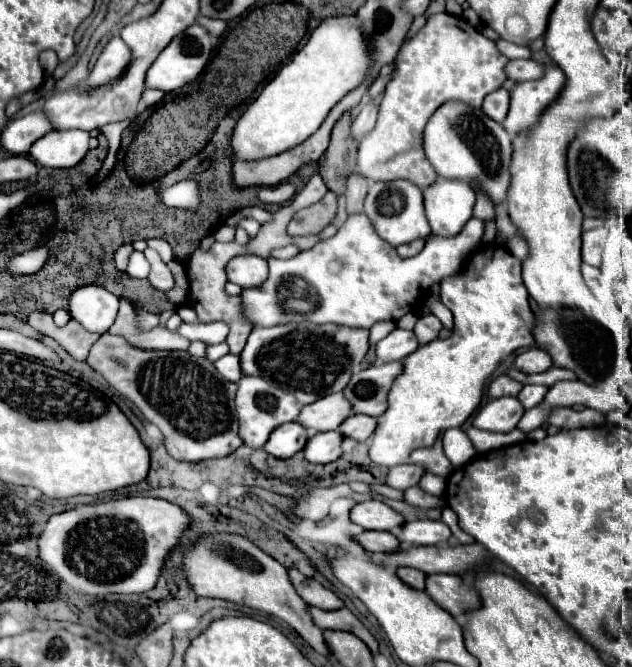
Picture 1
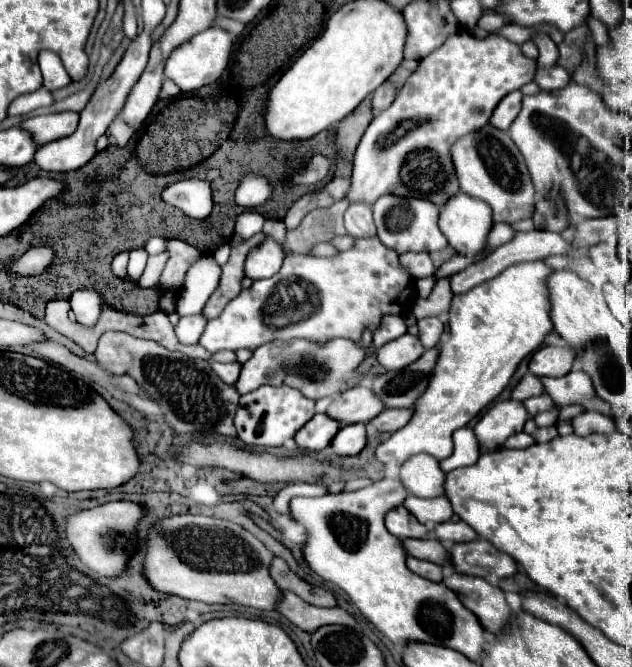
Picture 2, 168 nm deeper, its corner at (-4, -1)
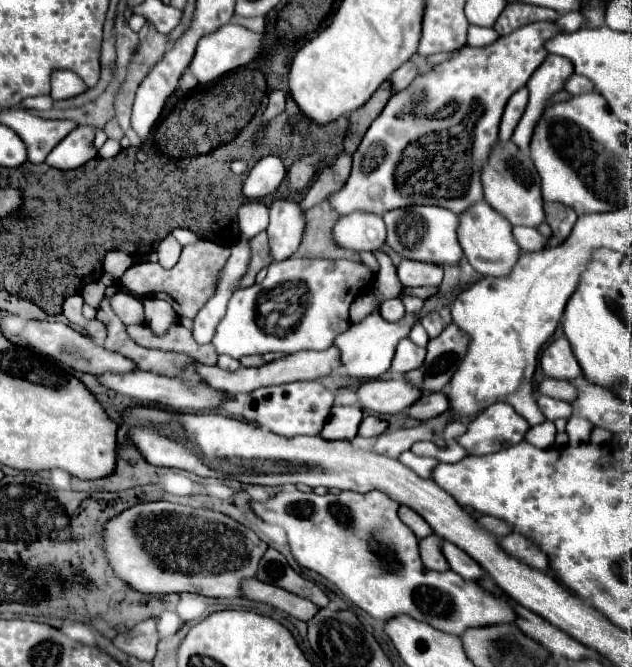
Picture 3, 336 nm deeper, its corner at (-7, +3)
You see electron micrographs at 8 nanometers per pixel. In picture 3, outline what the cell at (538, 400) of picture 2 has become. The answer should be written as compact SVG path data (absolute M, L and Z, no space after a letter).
M539 395L539 397L537 397L537 403L539 403L543 415L545 415L549 421L569 419L571 413L573 413L571 403L559 401L559 399L553 399L553 397L547 397L547 395Z

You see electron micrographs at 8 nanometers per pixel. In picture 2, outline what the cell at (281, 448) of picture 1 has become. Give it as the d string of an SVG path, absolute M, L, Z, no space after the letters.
M314 415L296 435L294 441L300 449L304 451L322 451L324 447L330 445L332 437L336 435L336 431L340 429L340 425L332 419L328 419L326 415Z

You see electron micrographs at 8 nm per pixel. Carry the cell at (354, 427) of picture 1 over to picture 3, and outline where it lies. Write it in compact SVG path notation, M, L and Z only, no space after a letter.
M441 391L441 393L429 393L425 395L423 399L419 399L419 403L415 403L415 407L411 407L407 413L415 419L421 419L421 421L427 421L431 417L437 417L437 415L443 415L447 409L449 409L449 403L447 403L447 395Z

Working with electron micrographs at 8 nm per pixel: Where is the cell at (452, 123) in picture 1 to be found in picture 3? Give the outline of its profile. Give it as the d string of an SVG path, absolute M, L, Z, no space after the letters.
M507 141L505 145L497 143L483 167L483 193L485 201L501 213L511 225L539 227L545 223L545 209L541 197L541 179L535 171L531 159L527 159L525 151L515 147L515 143Z

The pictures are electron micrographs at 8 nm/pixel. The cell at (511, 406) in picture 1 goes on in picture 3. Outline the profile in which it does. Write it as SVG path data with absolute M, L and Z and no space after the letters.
M495 403L477 415L457 443L469 455L489 455L525 441L529 423L509 405Z

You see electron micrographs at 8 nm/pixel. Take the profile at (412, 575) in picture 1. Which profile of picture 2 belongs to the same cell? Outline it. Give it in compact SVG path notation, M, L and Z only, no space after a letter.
M408 557L408 559L406 559L406 565L408 565L408 569L410 569L412 573L416 573L416 575L428 579L428 581L434 581L434 583L440 583L442 577L444 577L442 567L436 565L436 563L430 563L430 561L420 561L420 559Z

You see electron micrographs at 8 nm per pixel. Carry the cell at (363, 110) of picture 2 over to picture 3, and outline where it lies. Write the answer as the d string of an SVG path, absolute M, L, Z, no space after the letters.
M385 81L363 107L355 109L349 115L351 125L349 125L347 135L345 135L345 153L353 153L359 147L365 131L369 129L369 125L373 123L373 119L383 111L383 107L387 105L387 101L389 101L391 95L393 95L391 81Z

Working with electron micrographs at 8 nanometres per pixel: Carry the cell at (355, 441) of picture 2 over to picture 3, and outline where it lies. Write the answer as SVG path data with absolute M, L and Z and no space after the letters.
M365 417L363 423L361 423L361 427L359 427L359 435L361 437L377 437L387 427L389 427L389 423L383 421L383 419L379 419L379 417Z

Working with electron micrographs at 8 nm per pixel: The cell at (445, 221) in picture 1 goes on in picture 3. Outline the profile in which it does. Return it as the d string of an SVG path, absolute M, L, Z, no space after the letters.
M485 201L475 203L475 207L471 207L471 211L467 211L467 215L459 215L459 221L461 221L459 223L459 243L461 243L469 263L481 275L507 277L523 253L511 233L511 229L513 229L511 223L507 223L507 219L503 219L503 215L499 215Z

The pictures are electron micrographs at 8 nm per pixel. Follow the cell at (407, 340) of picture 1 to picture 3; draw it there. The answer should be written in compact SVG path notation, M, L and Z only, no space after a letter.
M403 339L397 345L397 351L395 351L395 357L391 363L391 371L405 375L413 369L419 369L423 365L423 361L425 361L425 349L417 347L409 339Z

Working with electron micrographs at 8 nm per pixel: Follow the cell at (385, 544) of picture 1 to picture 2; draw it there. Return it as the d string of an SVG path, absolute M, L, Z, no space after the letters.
M402 539L400 543L410 557L432 561L436 565L440 565L444 561L446 549L442 543L436 543L436 539Z

